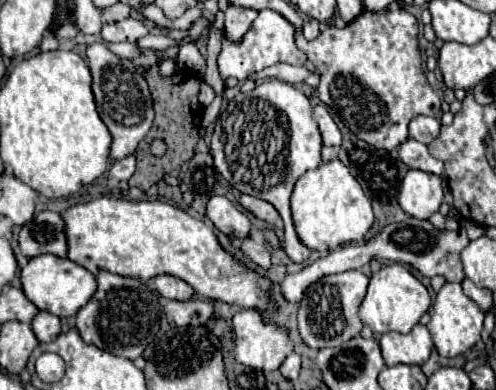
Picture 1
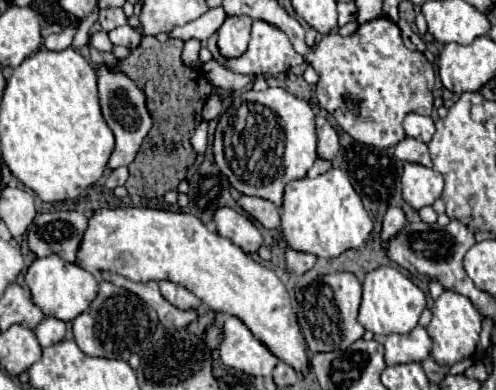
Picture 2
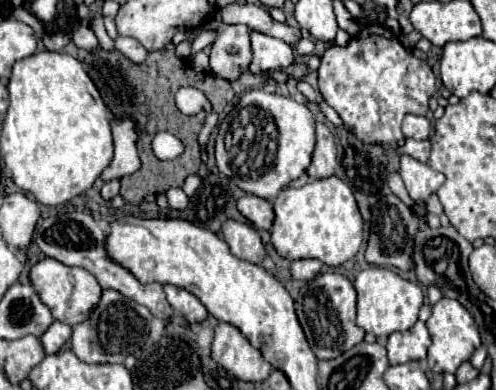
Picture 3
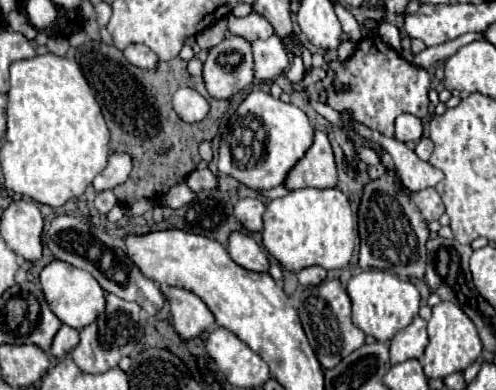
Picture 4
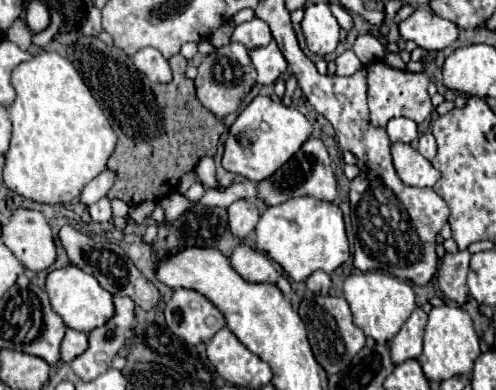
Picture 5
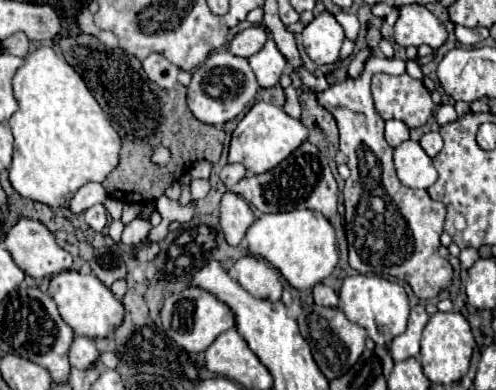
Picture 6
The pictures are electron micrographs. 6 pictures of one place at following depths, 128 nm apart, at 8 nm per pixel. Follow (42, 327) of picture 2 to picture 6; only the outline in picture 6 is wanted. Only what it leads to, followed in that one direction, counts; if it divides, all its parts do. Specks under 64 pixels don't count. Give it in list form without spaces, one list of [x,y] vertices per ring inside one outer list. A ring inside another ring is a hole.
[[[74,336],[68,356],[70,356],[70,364],[74,368],[88,368],[88,364],[92,364],[92,360],[96,360],[96,356],[100,356],[100,352],[92,338]]]

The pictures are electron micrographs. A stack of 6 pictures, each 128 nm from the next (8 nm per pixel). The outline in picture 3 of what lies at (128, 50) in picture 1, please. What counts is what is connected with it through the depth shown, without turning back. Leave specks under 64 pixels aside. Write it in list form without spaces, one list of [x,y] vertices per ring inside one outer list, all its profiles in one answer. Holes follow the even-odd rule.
[[[82,26],[82,28],[78,28],[76,32],[74,32],[74,44],[78,46],[78,48],[86,48],[86,50],[96,50],[100,44],[98,44],[98,38],[96,38],[96,34],[92,32],[92,28],[88,28],[88,26]]]

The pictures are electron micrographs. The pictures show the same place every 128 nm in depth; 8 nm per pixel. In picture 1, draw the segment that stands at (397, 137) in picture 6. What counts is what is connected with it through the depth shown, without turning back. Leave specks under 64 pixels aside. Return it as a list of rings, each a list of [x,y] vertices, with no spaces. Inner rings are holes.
[[[416,116],[416,120],[412,120],[410,124],[410,136],[414,140],[420,140],[424,144],[430,144],[432,140],[438,138],[440,134],[440,120],[432,118],[432,116]]]

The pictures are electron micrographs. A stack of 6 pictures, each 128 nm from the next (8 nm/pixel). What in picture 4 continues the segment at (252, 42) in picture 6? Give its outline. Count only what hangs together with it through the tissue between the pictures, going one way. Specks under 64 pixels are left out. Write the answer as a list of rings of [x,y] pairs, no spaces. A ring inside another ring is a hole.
[[[250,12],[248,16],[244,18],[236,18],[234,14],[228,14],[226,18],[226,24],[228,24],[228,30],[236,36],[244,36],[246,40],[256,40],[256,38],[268,38],[272,36],[272,24],[260,16],[258,12]]]

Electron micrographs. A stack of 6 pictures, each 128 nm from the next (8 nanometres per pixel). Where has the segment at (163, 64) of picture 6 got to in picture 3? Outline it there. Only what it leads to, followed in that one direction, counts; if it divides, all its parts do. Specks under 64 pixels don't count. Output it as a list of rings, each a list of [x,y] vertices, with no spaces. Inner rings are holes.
[[[118,36],[116,38],[116,50],[120,50],[124,56],[128,56],[132,62],[140,64],[146,60],[148,50],[134,38],[126,38],[126,36]]]

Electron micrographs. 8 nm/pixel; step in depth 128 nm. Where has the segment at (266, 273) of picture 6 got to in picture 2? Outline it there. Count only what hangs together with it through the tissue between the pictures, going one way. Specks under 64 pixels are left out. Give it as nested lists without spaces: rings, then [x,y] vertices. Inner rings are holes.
[[[224,206],[214,212],[214,222],[218,234],[240,246],[244,252],[252,254],[262,246],[262,236],[248,216]]]

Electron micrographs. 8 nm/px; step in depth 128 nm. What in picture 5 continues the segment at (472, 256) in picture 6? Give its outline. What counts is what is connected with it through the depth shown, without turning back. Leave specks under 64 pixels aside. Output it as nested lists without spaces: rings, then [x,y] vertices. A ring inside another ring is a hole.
[[[444,252],[440,256],[440,268],[438,268],[438,288],[442,294],[458,304],[466,304],[472,300],[468,284],[466,284],[466,274],[468,274],[468,262],[470,262],[470,252]]]

